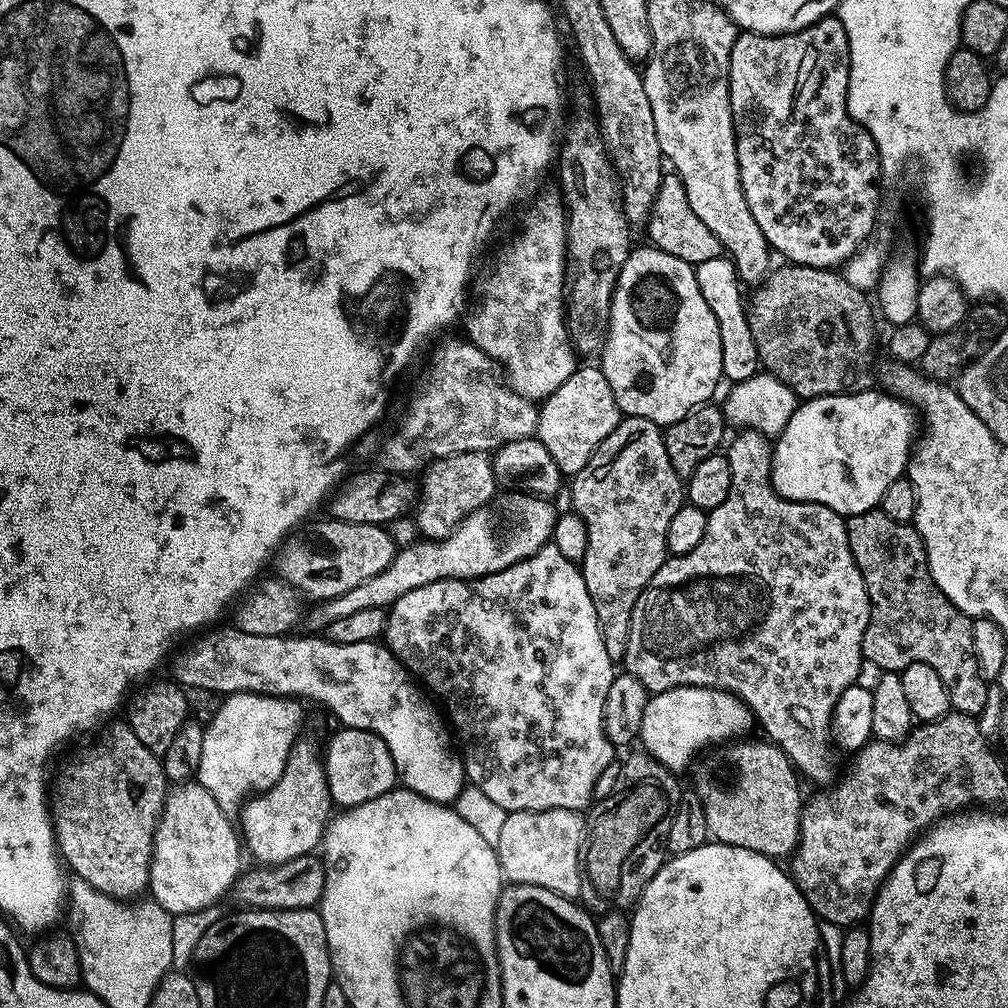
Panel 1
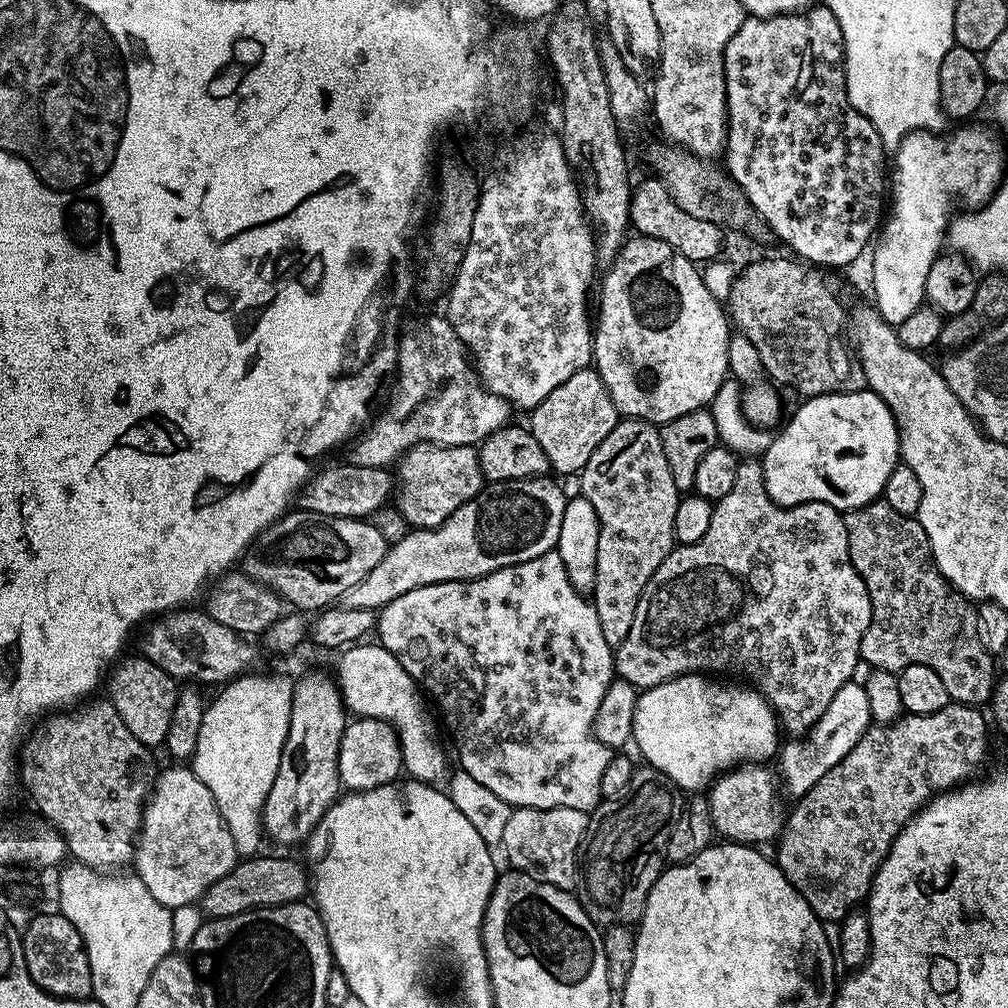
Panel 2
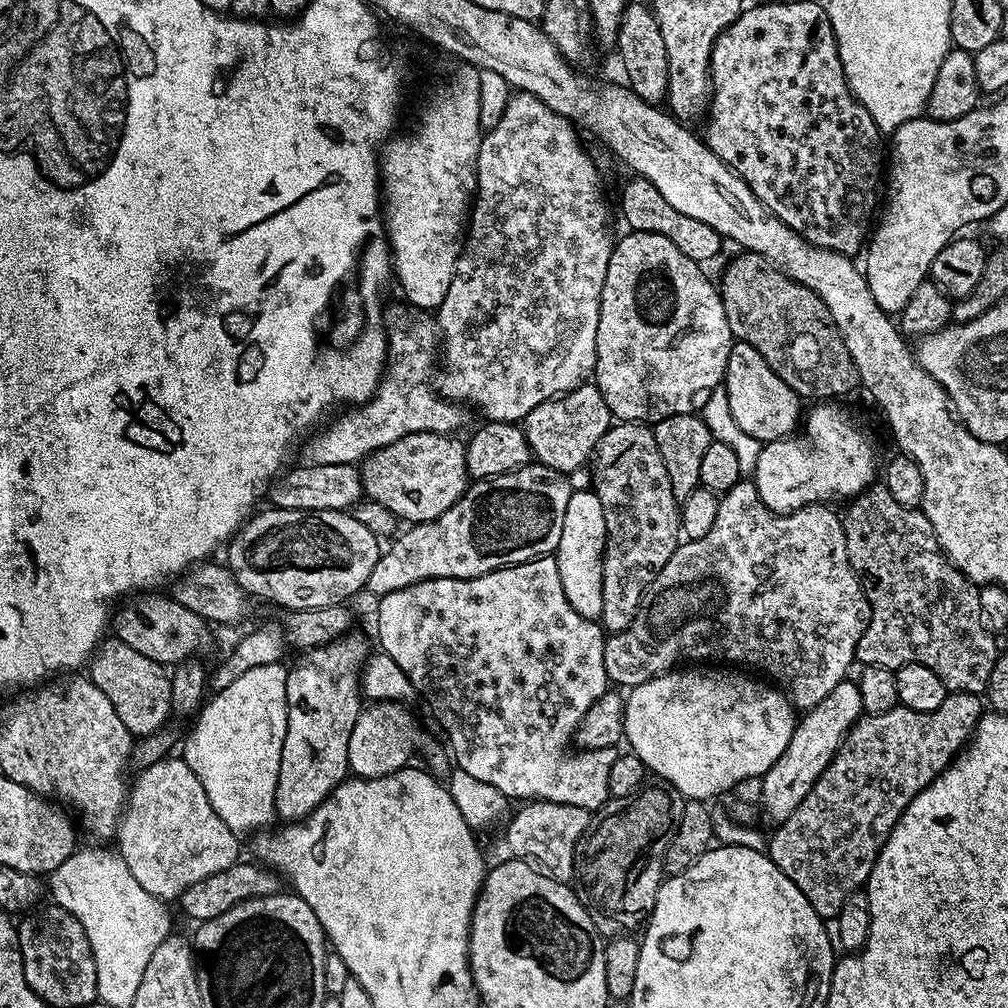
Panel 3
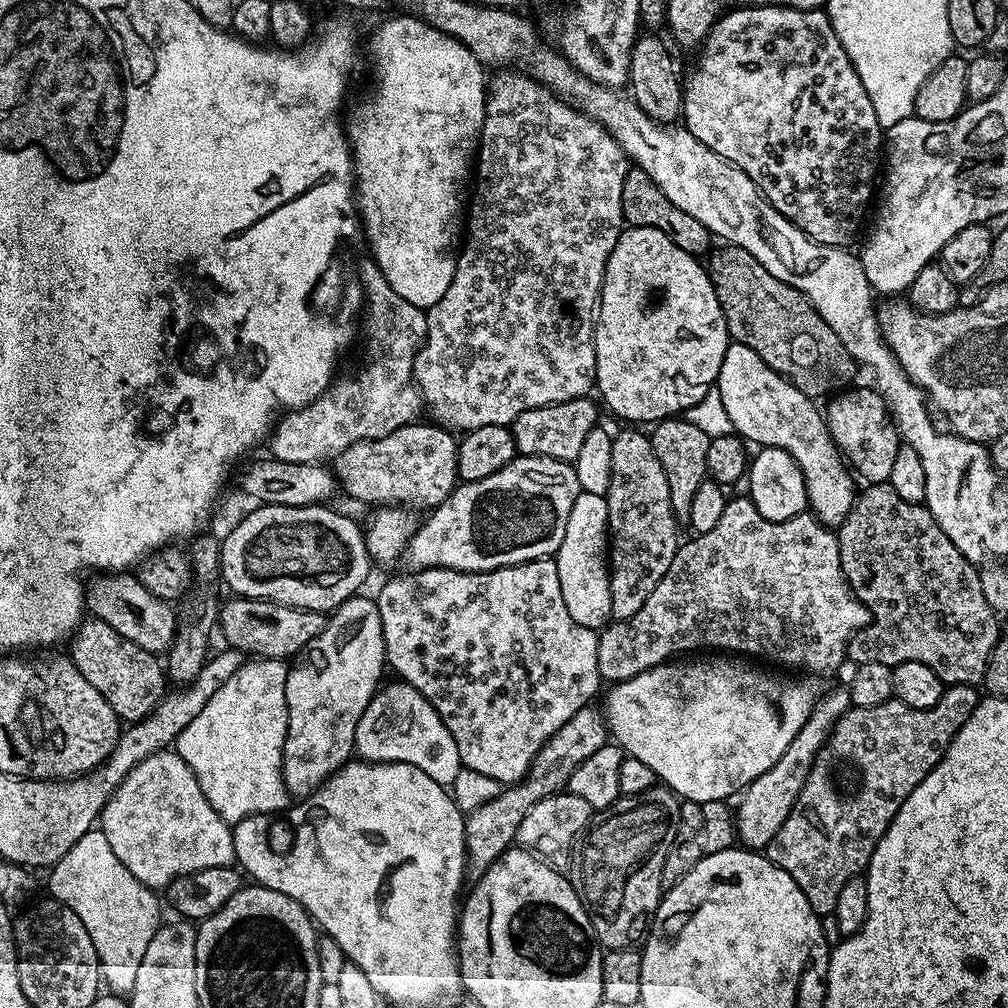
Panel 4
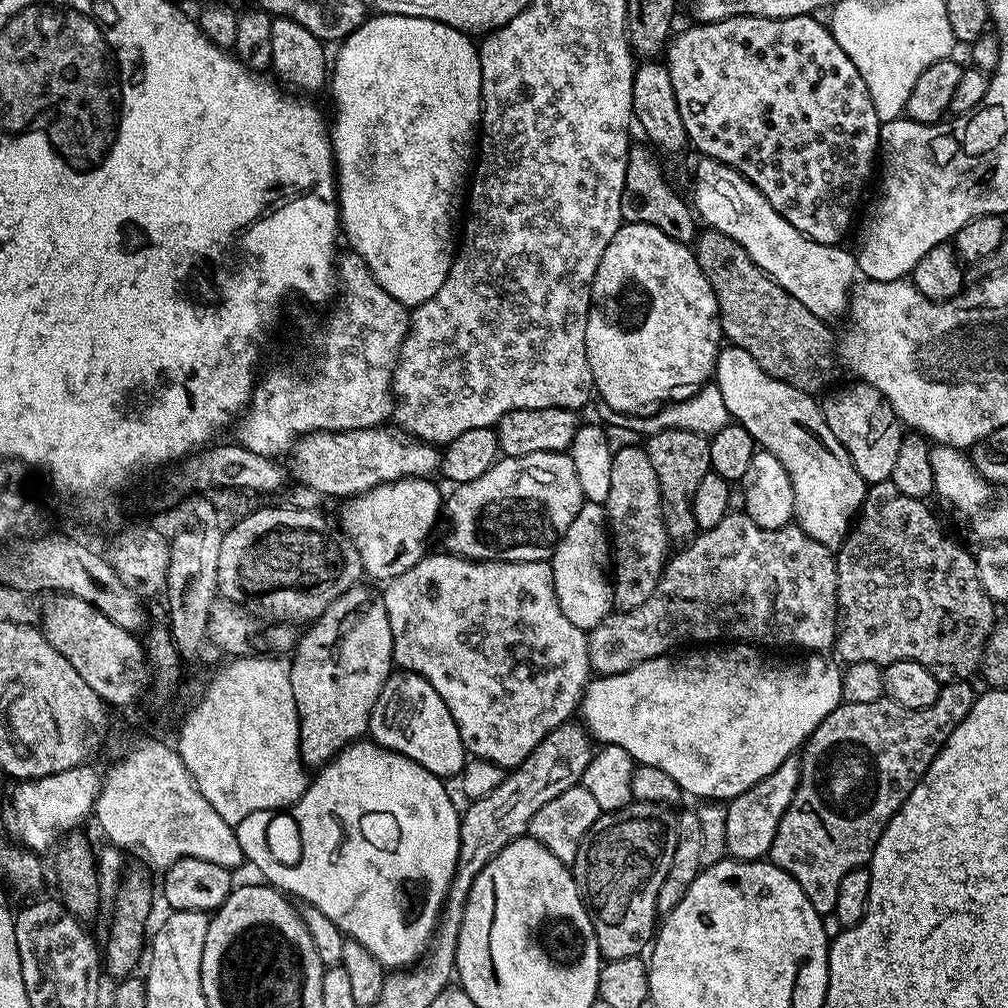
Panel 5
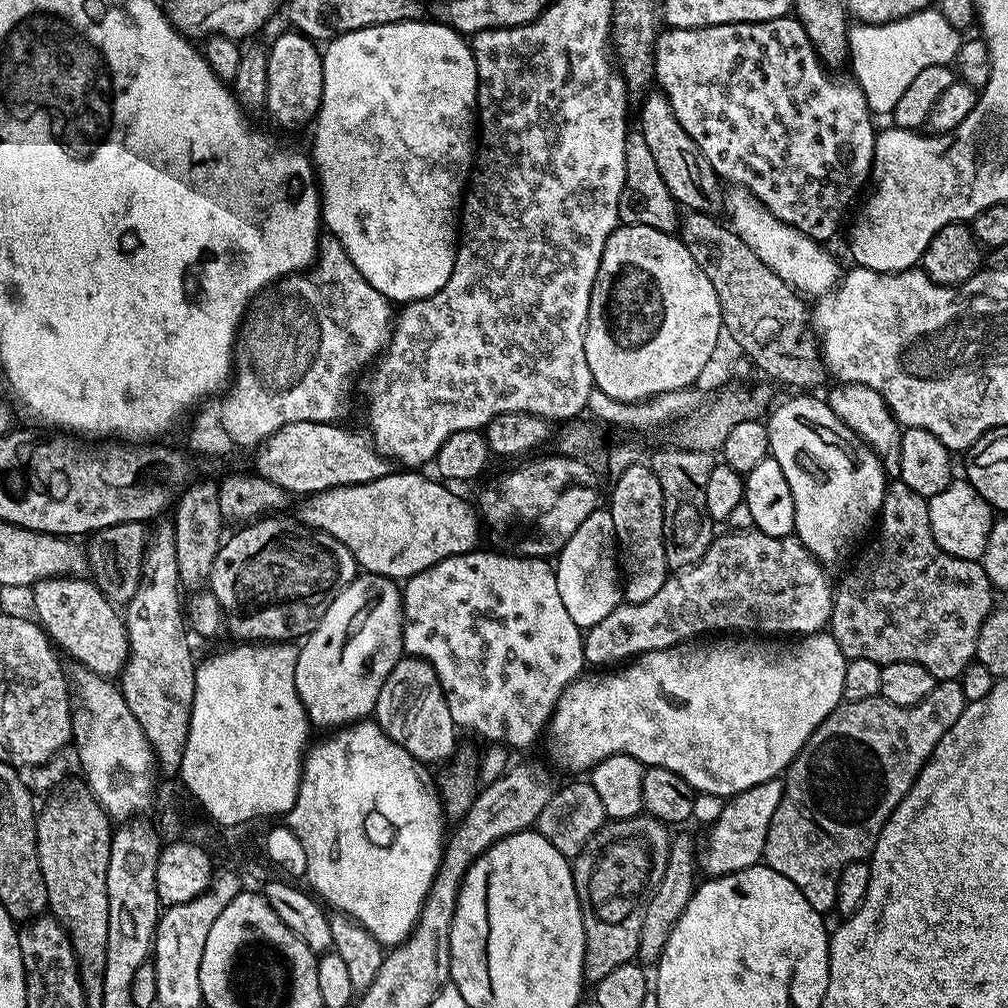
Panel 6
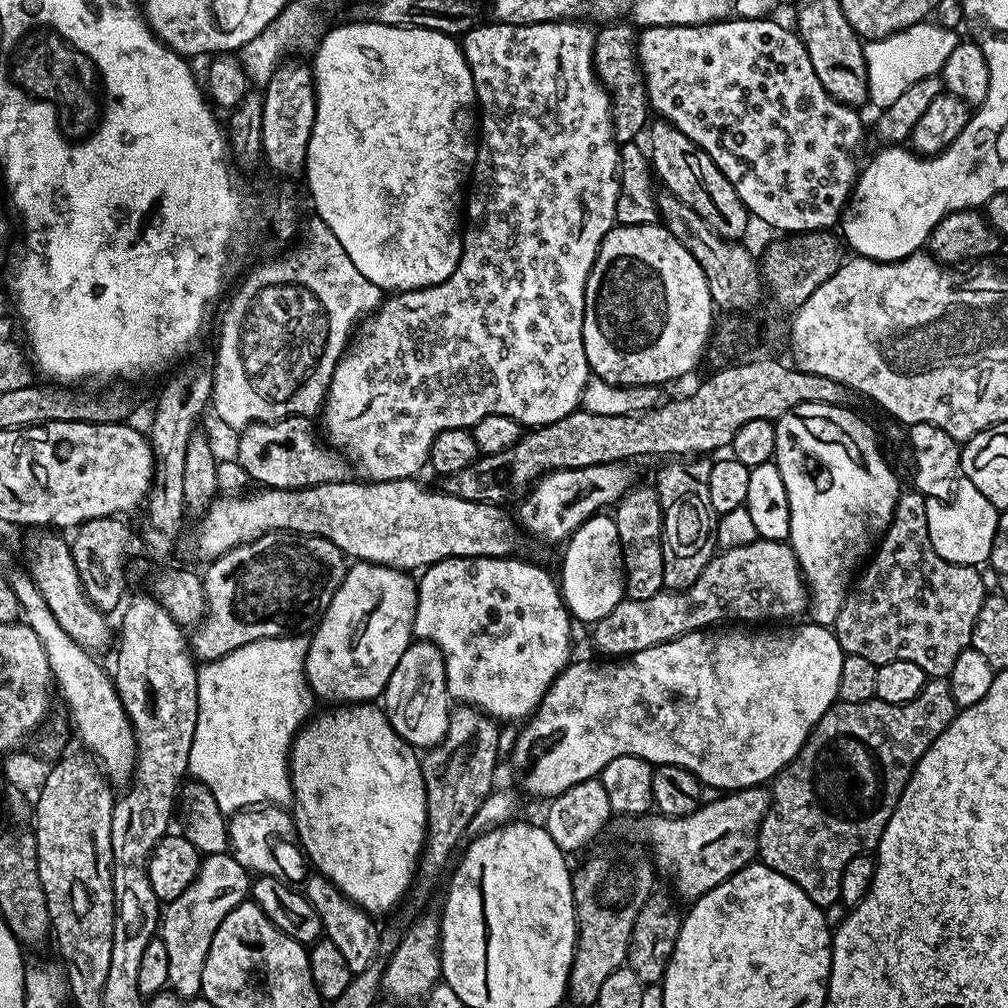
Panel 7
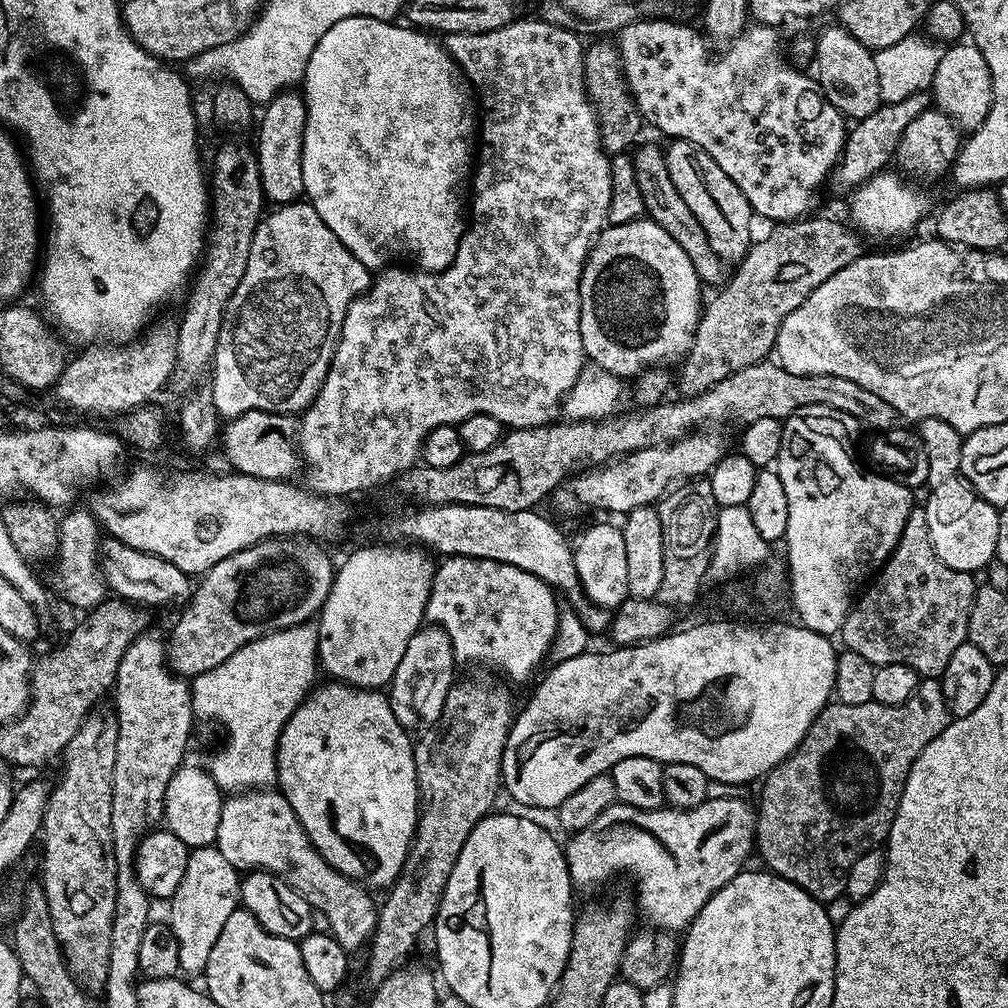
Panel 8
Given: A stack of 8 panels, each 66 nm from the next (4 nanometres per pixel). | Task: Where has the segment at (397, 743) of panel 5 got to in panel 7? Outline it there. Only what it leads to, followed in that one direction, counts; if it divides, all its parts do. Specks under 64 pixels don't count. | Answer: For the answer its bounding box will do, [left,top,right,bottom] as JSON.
[382,640,450,750]

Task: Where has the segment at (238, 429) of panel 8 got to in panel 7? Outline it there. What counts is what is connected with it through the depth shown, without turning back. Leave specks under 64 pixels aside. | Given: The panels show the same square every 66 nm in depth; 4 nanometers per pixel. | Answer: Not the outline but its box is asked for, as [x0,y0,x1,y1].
[234,416,345,488]

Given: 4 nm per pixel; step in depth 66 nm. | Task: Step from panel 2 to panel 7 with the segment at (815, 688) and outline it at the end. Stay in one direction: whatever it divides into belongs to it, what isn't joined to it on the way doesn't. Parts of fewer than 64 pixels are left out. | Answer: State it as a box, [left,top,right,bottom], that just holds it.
[591,539,809,658]

